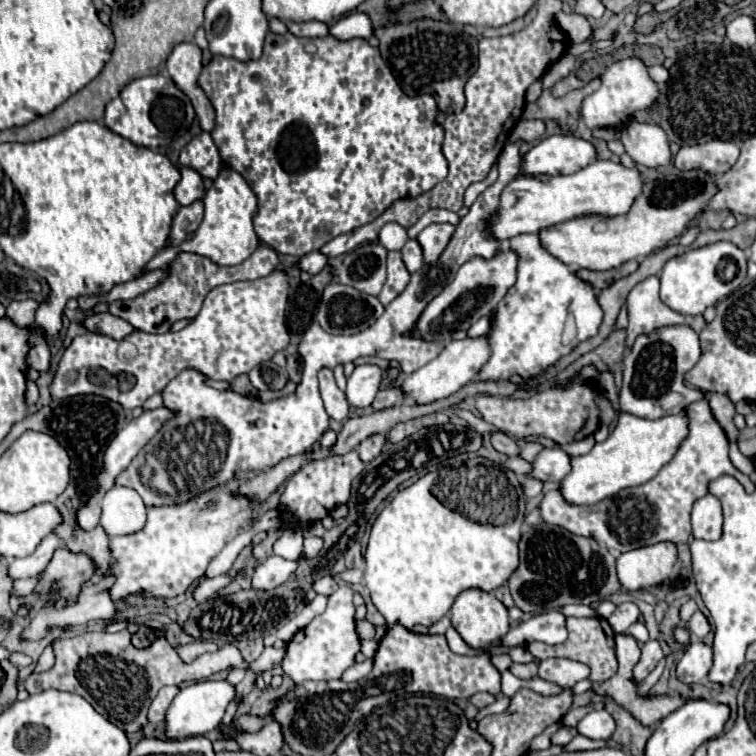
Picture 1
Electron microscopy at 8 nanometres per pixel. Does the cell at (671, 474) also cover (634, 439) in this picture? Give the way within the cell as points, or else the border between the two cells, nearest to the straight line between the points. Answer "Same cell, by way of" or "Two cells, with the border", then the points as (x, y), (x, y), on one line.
Two cells, with the border (641, 484), (646, 484), (659, 473), (661, 468), (665, 467), (665, 464), (671, 462), (681, 445)

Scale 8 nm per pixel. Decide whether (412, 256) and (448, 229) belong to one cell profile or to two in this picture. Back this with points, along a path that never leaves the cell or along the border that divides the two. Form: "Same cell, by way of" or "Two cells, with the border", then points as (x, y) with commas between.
Two cells, with the border (416, 239), (417, 242), (419, 242), (419, 244), (421, 245), (424, 256), (424, 263)

